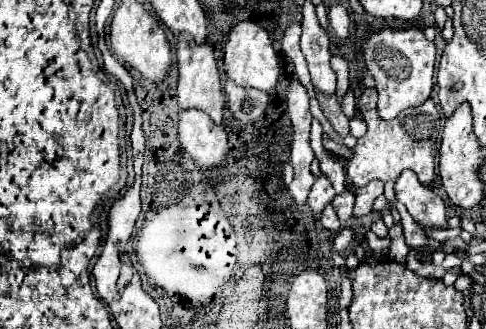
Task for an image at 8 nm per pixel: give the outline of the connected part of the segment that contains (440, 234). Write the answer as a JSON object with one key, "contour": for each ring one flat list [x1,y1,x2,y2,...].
{"contour":[[456,227,456,228,449,228,449,229,433,229,433,230,426,230,427,235,429,235,430,239,439,241,442,243,443,241,451,238,455,238,460,236,462,232,462,228]]}

